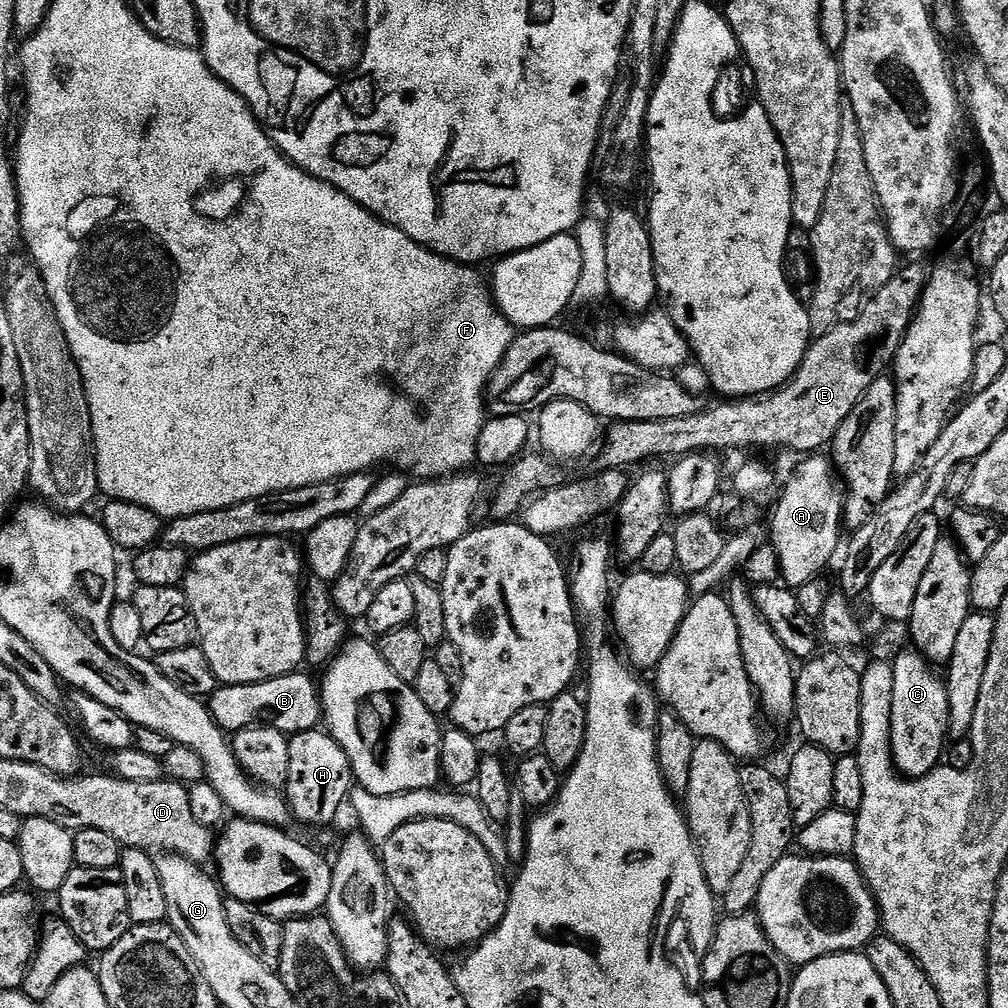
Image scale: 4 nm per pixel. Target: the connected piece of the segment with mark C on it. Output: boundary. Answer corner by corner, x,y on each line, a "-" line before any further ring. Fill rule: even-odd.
918,651
900,652
891,657
890,663
894,670
894,698
890,702
892,763
905,778
925,776
941,763
950,740
948,686
945,677
936,673
937,665

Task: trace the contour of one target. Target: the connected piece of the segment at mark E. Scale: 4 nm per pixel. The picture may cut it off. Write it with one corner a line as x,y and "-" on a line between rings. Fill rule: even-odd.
920,264
901,267
849,324
835,324
826,335
815,337
809,343
798,370
774,392
765,392
762,396
724,398
719,401
721,404
713,408
712,405
705,406
701,412
690,414
687,418
609,423
599,449
599,467
628,470
631,464
655,461
652,460
655,456
679,458
692,452
716,450
712,448
789,448
799,454
816,454
827,449
838,434
838,426
846,422
846,414
858,406
862,394
870,390
883,369
880,367
884,364
884,356
888,362
895,361
896,352
912,325
929,279
929,269

